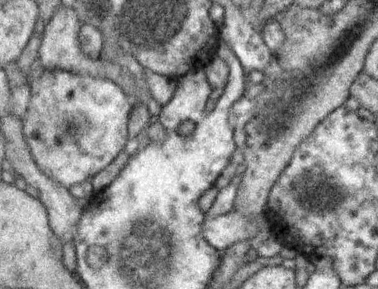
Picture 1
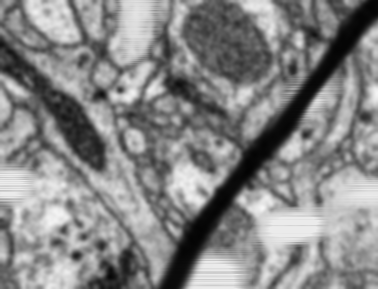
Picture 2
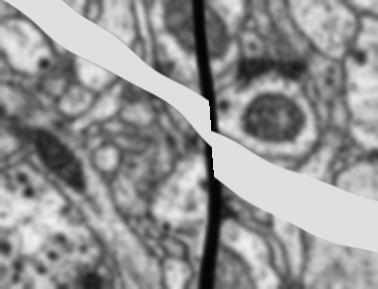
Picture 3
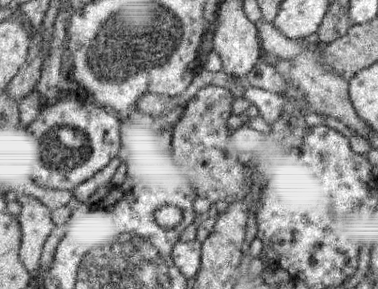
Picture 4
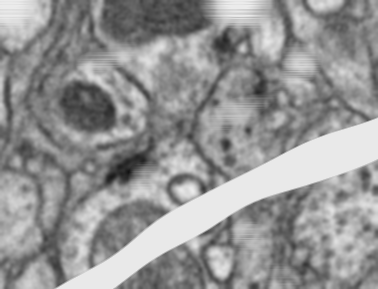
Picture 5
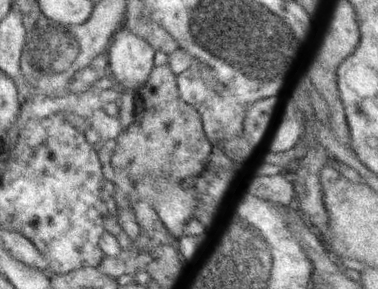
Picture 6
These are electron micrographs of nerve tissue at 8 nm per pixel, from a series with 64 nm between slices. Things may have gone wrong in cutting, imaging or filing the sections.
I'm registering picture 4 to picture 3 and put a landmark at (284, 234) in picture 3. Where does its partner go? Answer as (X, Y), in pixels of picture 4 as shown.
(38, 235)

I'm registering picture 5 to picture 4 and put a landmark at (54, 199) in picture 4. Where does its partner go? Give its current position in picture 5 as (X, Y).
(72, 161)

